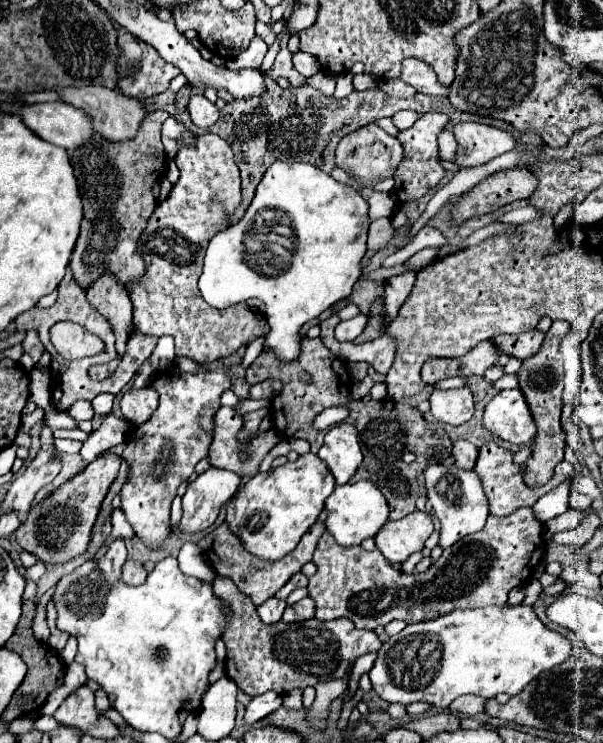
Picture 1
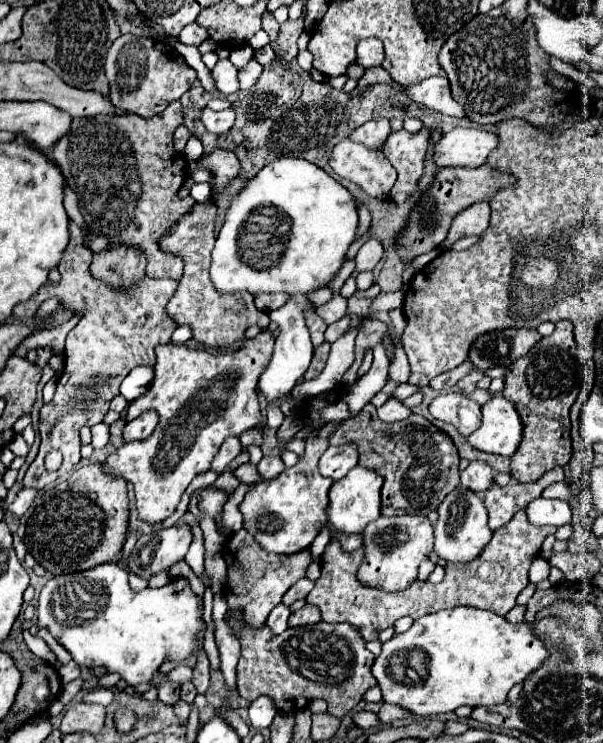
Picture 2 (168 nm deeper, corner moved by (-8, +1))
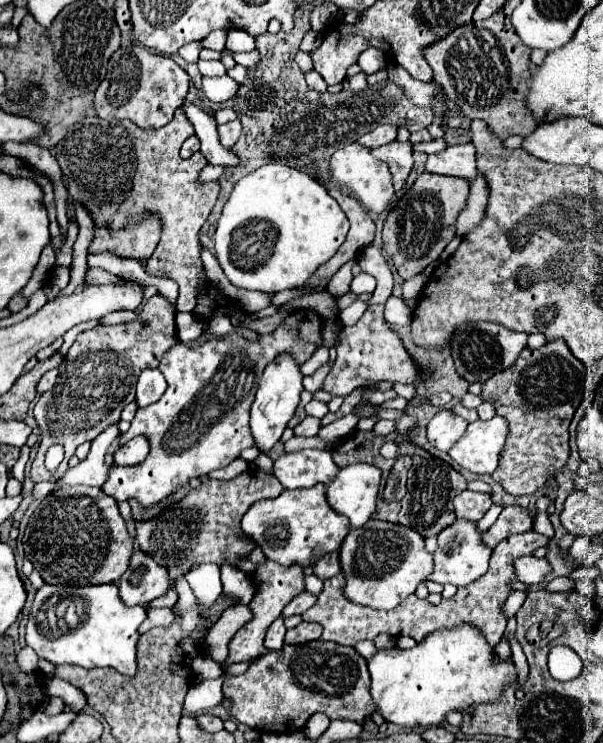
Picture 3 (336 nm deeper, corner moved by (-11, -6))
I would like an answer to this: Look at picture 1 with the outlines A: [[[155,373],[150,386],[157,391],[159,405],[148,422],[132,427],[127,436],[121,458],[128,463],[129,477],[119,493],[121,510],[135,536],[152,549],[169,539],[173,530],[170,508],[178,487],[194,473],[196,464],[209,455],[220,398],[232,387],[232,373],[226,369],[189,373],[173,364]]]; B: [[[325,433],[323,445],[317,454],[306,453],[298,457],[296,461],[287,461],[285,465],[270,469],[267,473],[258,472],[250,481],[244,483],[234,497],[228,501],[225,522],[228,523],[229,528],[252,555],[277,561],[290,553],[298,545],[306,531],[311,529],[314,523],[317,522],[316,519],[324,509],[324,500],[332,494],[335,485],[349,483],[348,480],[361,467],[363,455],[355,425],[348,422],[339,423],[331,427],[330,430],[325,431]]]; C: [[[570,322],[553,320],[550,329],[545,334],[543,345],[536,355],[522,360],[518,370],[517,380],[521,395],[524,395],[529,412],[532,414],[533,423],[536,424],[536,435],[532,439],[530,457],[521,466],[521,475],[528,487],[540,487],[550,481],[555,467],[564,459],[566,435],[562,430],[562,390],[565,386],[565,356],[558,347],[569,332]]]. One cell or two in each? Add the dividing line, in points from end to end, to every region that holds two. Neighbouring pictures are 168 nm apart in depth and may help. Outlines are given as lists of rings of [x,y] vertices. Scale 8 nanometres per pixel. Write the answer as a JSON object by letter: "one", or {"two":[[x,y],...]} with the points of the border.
{"A":"one","B":{"two":[[317,454],[316,456],[327,468],[335,484]]},"C":"one"}

